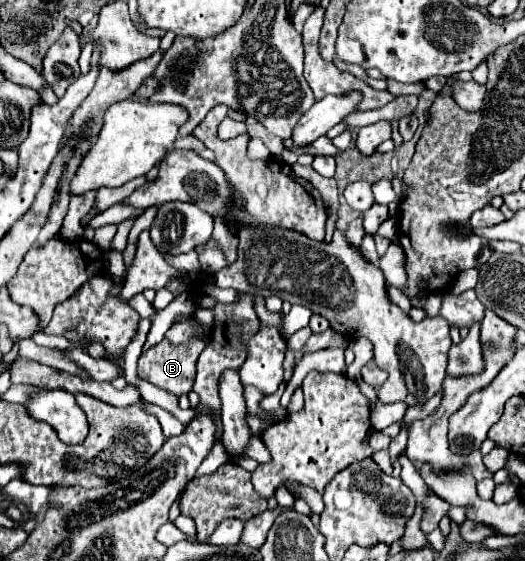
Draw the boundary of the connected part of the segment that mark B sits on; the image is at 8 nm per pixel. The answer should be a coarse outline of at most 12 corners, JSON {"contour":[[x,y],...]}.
{"contour":[[161,340],[139,358],[139,376],[181,396],[191,392],[205,342]]}

